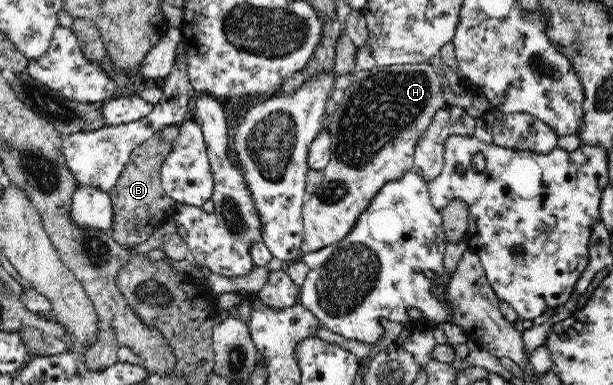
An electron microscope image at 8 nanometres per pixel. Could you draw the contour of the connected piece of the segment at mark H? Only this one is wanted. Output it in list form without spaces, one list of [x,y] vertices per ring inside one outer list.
[[[421,64],[375,65],[371,70],[357,71],[352,85],[344,90],[344,98],[330,115],[328,131],[331,133],[331,158],[323,170],[324,180],[320,188],[307,196],[302,209],[304,235],[302,255],[318,252],[321,248],[335,246],[351,232],[358,217],[381,191],[383,185],[398,180],[401,174],[412,170],[415,146],[431,118],[446,102],[442,93],[443,80],[433,66]]]

